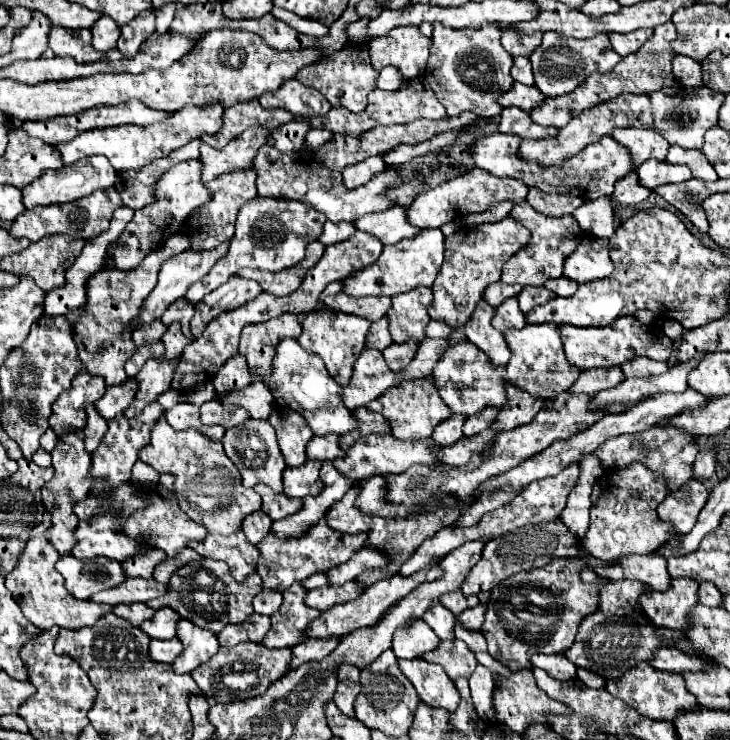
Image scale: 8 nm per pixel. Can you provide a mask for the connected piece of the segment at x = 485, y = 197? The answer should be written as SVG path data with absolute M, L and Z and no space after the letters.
M472 168L468 174L462 174L454 180L442 182L434 190L420 194L408 208L408 222L416 228L440 228L444 222L452 222L460 214L466 216L472 212L484 212L492 204L502 202L502 200L510 200L514 204L520 204L526 200L528 192L528 186L521 180L509 177L498 178L486 170Z

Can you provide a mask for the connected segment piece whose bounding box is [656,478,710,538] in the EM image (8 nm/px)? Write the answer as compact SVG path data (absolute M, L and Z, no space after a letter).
M692 478L682 488L672 492L662 504L658 504L656 514L662 522L672 524L674 538L686 536L694 528L700 510L708 502L708 496L710 494L706 486L700 480Z

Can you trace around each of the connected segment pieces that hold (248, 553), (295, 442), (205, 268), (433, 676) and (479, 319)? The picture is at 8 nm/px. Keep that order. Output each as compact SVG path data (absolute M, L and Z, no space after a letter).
M240 532L230 534L230 536L206 534L204 540L188 542L188 548L196 550L200 556L208 556L208 558L226 562L230 566L232 576L238 582L256 570L258 548L246 542L246 536L242 536Z
M276 408L268 422L274 426L280 450L288 466L300 466L306 462L306 444L314 436L306 426L306 420L288 408Z
M222 242L220 246L216 246L216 248L212 248L212 250L198 250L198 252L196 252L196 250L186 250L186 252L178 254L178 256L170 258L170 260L162 266L160 276L158 276L158 284L156 284L156 288L150 292L150 296L146 298L146 302L142 304L142 310L140 310L138 318L132 322L132 328L136 328L138 324L148 324L150 320L160 318L162 312L166 310L166 306L170 306L172 302L176 302L178 298L184 298L186 292L188 292L188 288L190 288L194 282L202 280L202 278L210 272L210 268L222 258L222 254L228 252L228 248L230 248L230 242Z
M398 660L402 674L412 682L420 700L434 708L456 710L458 704L458 690L448 674L438 664L416 660Z
M486 300L478 302L476 310L472 312L470 320L464 326L464 334L474 346L486 352L486 356L492 360L496 368L500 368L510 360L510 350L506 346L506 340L502 338L502 332L498 332L490 324L492 316L494 316L494 308Z

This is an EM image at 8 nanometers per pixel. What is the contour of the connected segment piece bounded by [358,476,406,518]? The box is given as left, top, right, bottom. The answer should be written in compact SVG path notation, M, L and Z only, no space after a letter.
M370 476L360 482L360 496L358 496L358 506L368 512L368 514L378 514L378 516L392 516L400 518L406 516L404 506L394 506L386 502L386 488L384 488L384 478L382 476Z

